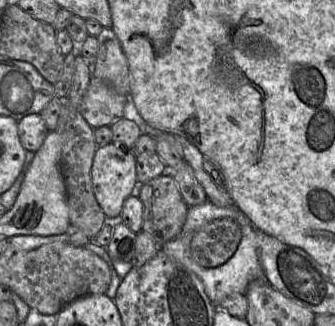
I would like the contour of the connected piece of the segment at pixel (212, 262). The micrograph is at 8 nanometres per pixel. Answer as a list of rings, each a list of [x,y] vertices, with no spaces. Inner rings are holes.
[[[233,218],[210,221],[195,231],[191,241],[192,257],[204,268],[219,267],[232,257],[241,239],[241,226]]]

